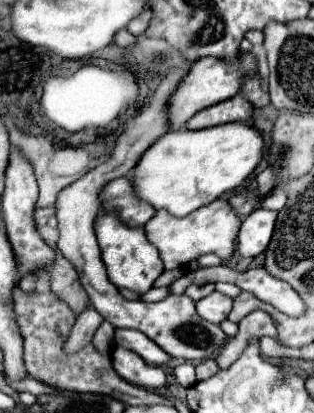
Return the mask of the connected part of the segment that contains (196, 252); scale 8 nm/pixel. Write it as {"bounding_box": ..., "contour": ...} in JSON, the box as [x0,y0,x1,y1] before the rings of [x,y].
{"bounding_box":[144,197,242,269],"contour":[[[220,197],[196,211],[192,211],[190,215],[178,219],[168,215],[166,211],[156,211],[156,215],[150,219],[150,223],[146,223],[144,231],[148,241],[160,251],[160,259],[164,263],[164,269],[178,269],[178,267],[186,267],[190,261],[198,259],[200,255],[206,253],[214,253],[220,259],[230,259],[236,247],[236,237],[240,231],[240,223],[242,219],[236,215],[234,207],[230,207],[226,197]]]}

